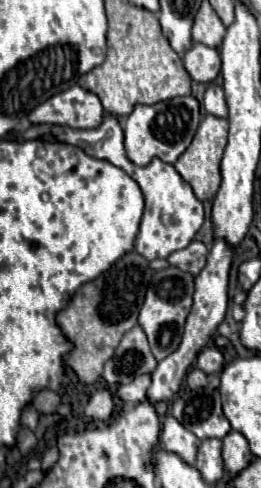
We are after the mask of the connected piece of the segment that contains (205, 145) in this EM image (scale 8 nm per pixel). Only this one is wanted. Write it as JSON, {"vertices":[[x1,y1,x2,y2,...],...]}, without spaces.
{"vertices":[[206,115,194,135,194,141,174,163,176,171,194,189,194,195,200,201,212,199,220,187,220,159,222,159,222,151,226,147,226,137,228,137,228,121,214,117,214,115]]}

